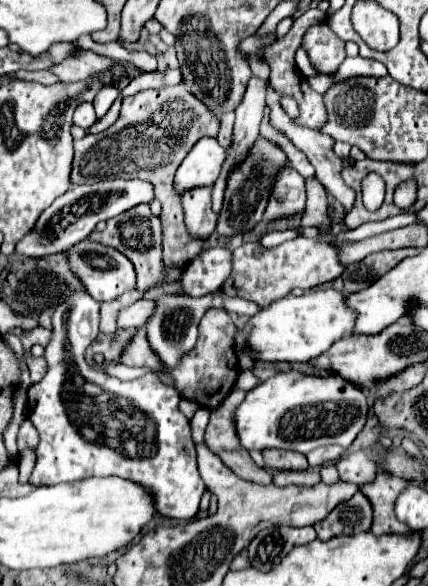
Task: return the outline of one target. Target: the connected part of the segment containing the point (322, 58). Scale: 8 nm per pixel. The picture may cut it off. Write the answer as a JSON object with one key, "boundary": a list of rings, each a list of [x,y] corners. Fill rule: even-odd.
{"boundary":[[[327,23],[313,25],[305,37],[301,47],[307,51],[309,61],[315,71],[337,71],[343,63],[345,55],[345,41],[341,41]]]}

